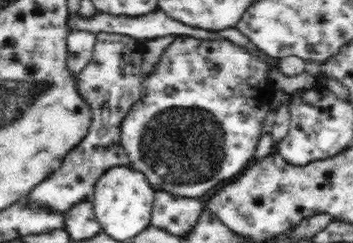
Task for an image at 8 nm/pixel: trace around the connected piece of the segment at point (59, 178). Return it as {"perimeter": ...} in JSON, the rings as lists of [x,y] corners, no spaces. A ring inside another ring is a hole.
{"perimeter":[[[100,32],[96,34],[92,59],[79,73],[77,89],[92,112],[88,133],[63,159],[60,167],[48,179],[32,188],[25,198],[29,205],[38,205],[52,211],[68,211],[75,203],[92,199],[98,178],[116,166],[129,166],[130,160],[121,146],[121,123],[132,105],[140,99],[143,85],[142,55],[145,42],[128,35]]]}

